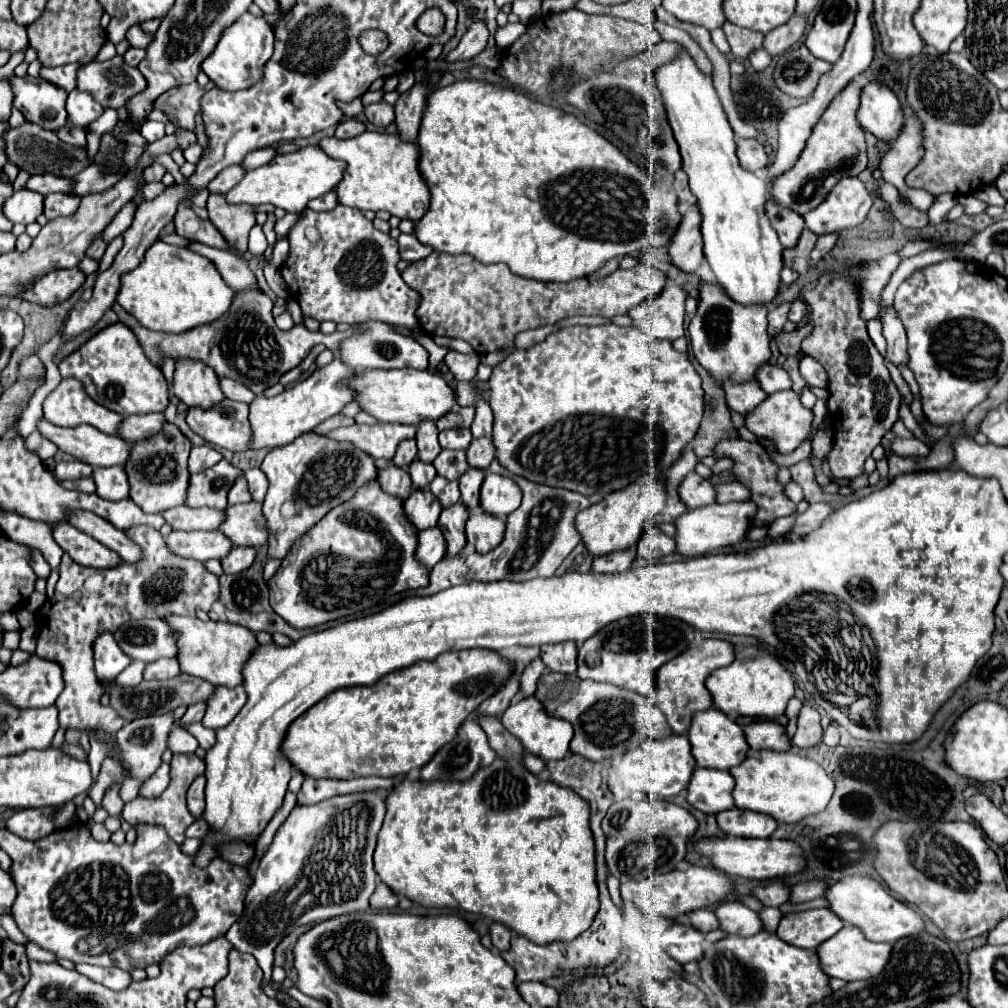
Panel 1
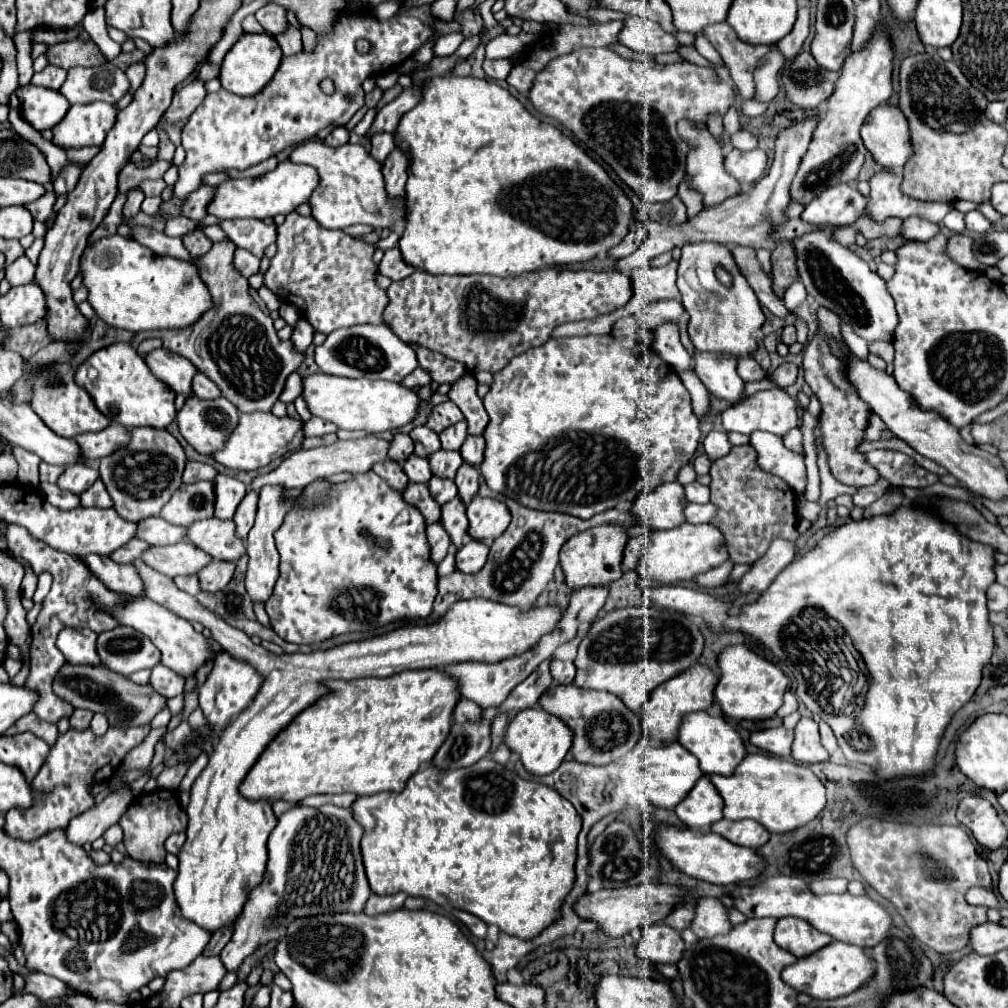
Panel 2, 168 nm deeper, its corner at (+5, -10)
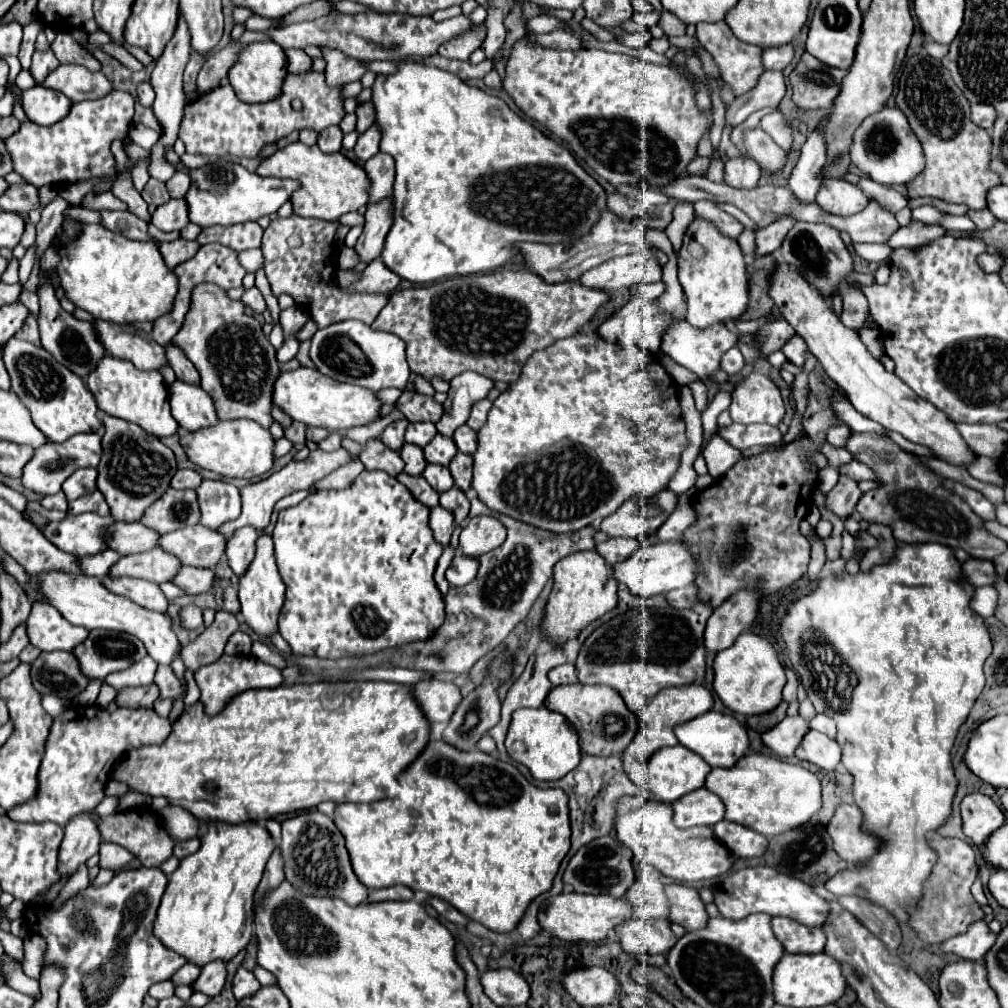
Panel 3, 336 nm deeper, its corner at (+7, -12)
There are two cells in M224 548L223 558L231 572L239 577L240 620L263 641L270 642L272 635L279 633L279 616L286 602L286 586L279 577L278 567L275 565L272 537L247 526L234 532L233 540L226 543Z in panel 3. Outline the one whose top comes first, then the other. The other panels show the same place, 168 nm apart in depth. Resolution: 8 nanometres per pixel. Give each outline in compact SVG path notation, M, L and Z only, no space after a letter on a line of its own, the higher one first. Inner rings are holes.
M250 526L240 528L238 532L234 532L233 540L224 545L223 558L236 577L242 578L252 564L259 534L257 529L250 528Z
M260 533L256 541L254 560L242 578L239 578L238 599L241 607L239 609L241 622L263 641L270 642L272 635L279 633L279 616L286 602L285 591L286 586L279 577L278 567L275 565L272 537Z

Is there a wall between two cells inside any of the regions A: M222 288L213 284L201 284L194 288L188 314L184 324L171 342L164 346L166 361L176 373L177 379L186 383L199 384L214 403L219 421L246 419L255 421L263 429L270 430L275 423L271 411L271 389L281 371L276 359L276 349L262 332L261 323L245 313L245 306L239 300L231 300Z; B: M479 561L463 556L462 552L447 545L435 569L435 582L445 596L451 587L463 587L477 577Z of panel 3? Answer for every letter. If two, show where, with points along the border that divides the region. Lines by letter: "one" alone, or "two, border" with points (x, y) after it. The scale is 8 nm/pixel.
A: two, border (170, 342), (177, 344), (182, 349), (197, 371), (199, 383)
B: two, border (458, 551), (444, 573), (444, 579), (451, 586)

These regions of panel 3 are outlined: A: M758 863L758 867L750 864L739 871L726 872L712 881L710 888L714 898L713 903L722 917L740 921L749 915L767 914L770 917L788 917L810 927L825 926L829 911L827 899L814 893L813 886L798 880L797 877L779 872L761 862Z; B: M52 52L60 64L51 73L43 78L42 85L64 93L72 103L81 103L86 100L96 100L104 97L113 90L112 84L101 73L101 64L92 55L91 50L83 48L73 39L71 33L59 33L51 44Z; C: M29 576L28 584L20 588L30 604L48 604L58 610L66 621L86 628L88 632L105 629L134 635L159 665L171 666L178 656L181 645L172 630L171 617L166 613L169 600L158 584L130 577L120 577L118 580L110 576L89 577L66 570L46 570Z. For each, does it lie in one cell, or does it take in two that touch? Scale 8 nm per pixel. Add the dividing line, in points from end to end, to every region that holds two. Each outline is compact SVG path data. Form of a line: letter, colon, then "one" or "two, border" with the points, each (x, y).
A: one
B: two, border (60, 64), (70, 62), (81, 64), (89, 70), (99, 71)
C: two, border (103, 578), (102, 582), (108, 589), (117, 594), (127, 596), (145, 608), (165, 613)

